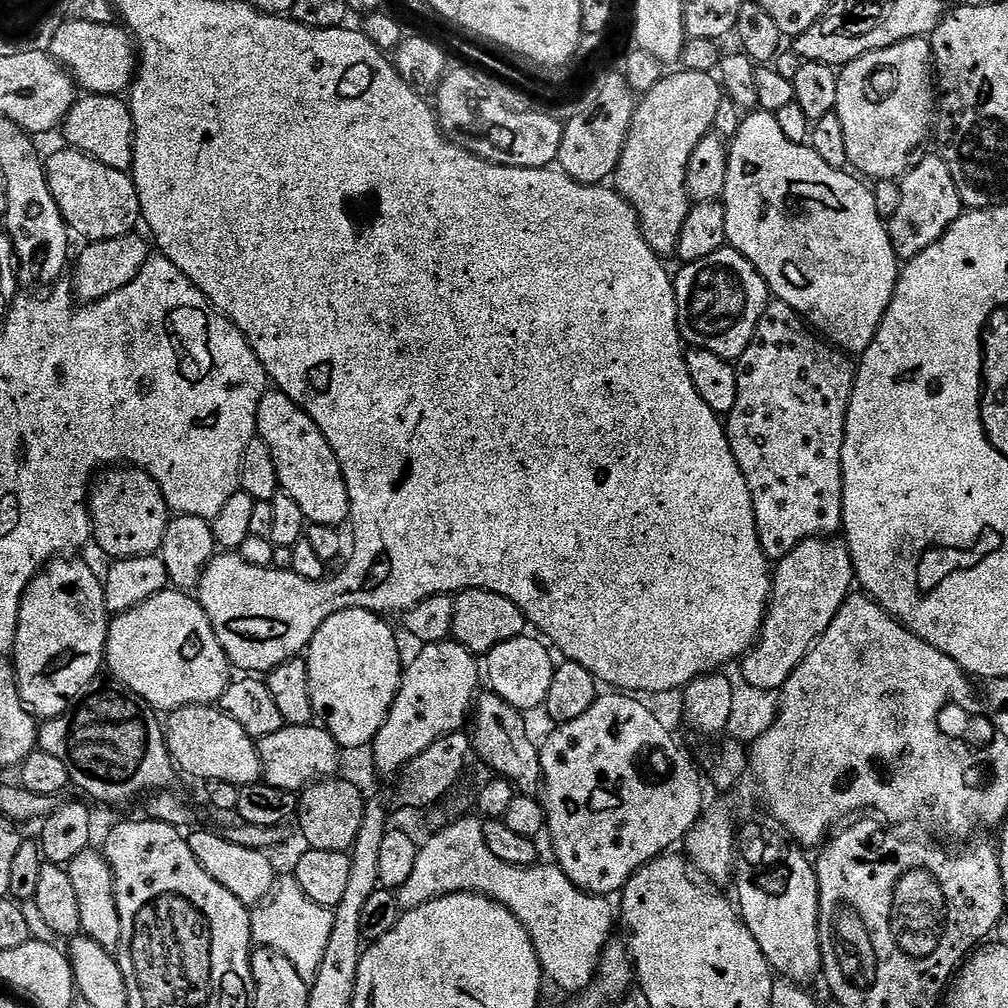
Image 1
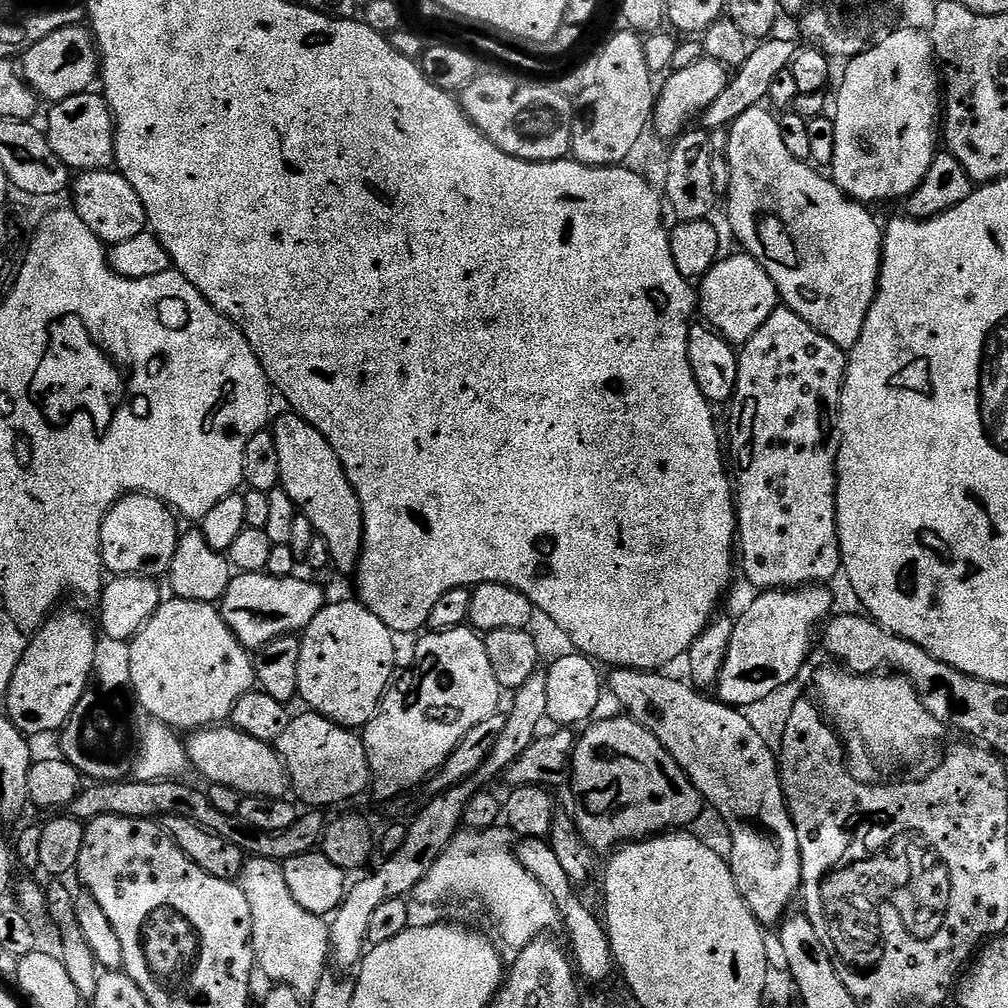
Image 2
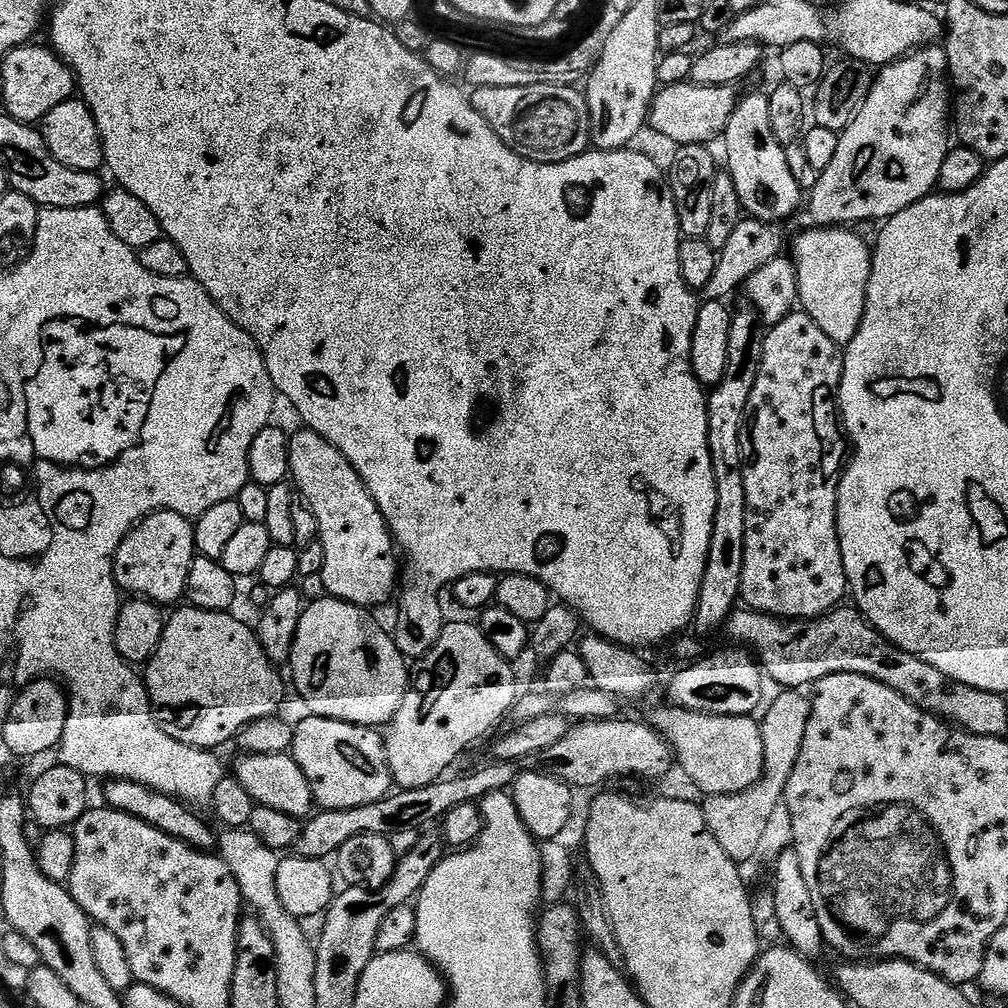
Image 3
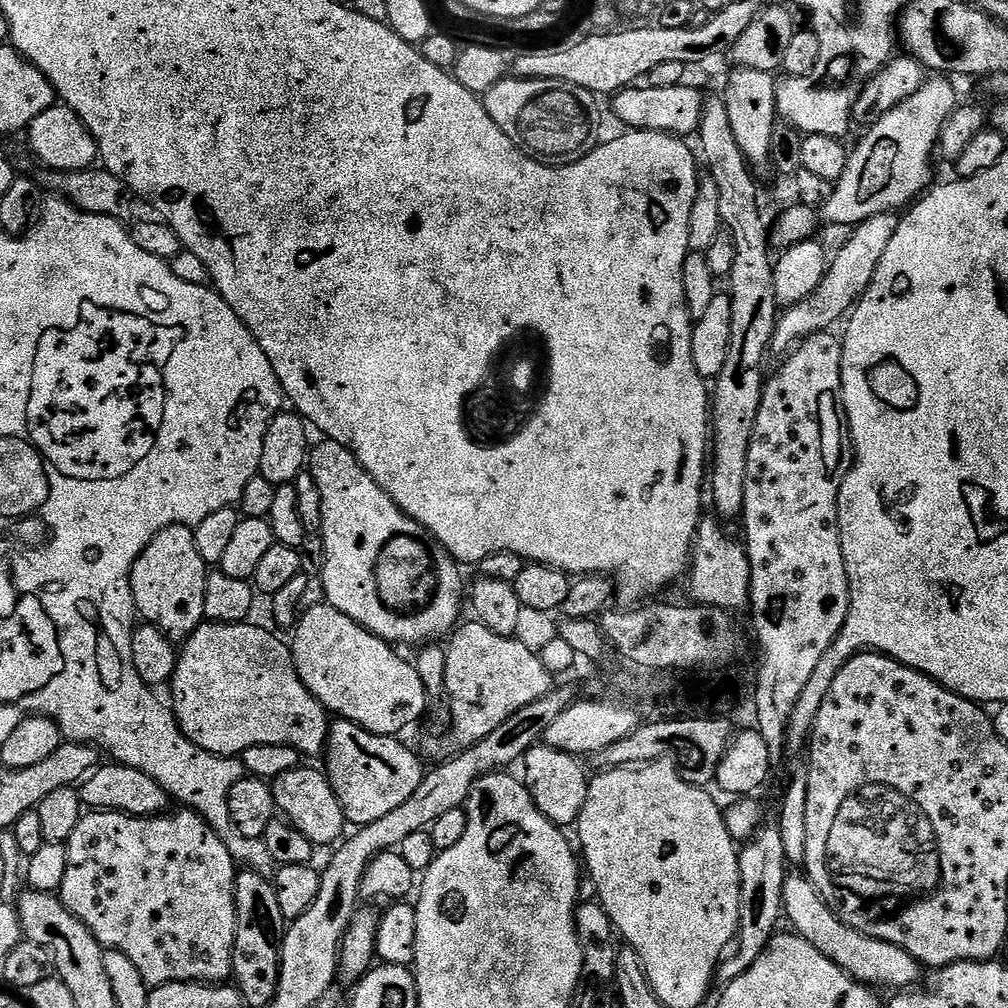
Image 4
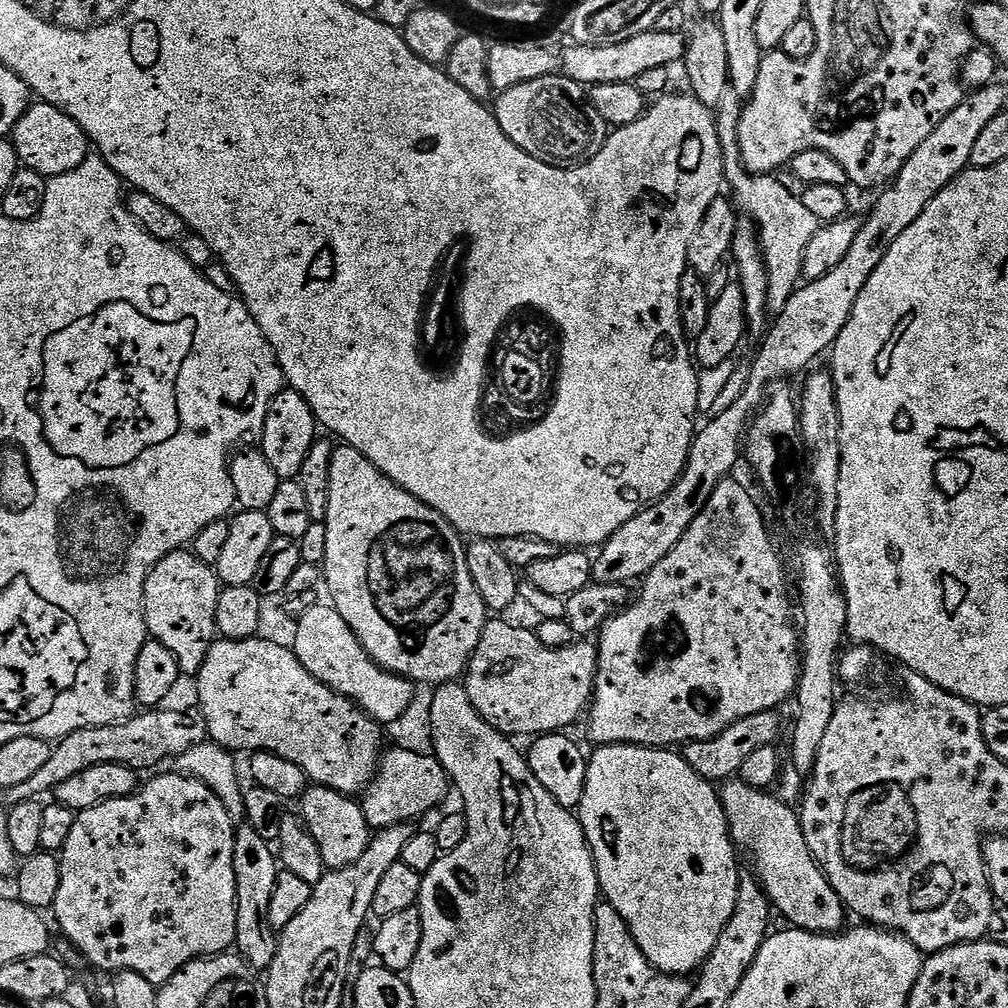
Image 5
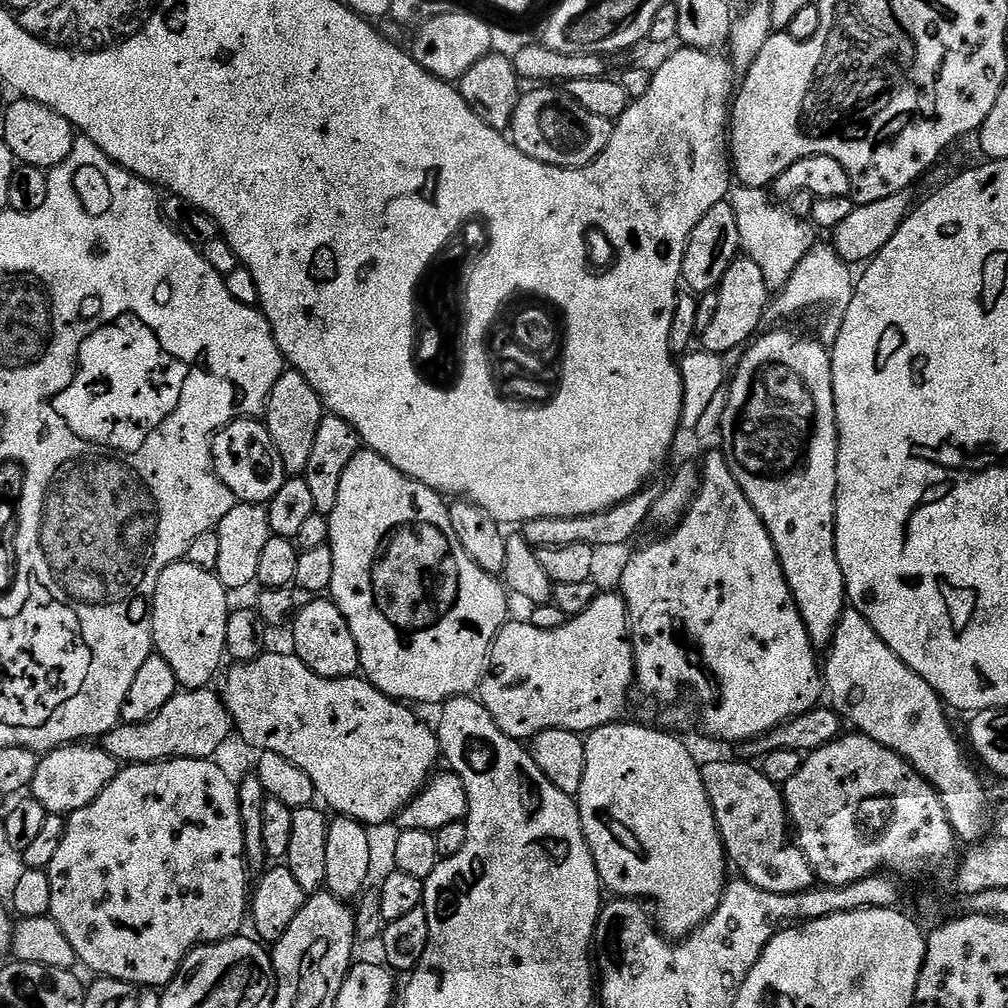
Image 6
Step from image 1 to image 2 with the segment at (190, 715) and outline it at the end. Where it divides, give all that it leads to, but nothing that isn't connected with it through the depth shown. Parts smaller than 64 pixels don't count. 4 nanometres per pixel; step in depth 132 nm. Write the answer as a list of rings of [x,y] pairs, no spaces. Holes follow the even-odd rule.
[[[231,726],[202,728],[193,731],[189,736],[192,736],[186,740],[189,765],[193,769],[197,768],[205,776],[205,781],[230,786],[244,796],[284,796],[289,791],[288,771],[272,744],[262,742],[258,738],[250,738],[250,734],[242,734]]]

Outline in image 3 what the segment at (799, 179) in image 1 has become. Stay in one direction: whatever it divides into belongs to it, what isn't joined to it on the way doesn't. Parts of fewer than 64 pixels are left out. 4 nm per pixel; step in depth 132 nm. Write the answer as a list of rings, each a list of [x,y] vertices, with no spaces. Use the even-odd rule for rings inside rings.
[[[762,91],[756,92],[739,101],[734,114],[724,131],[722,145],[728,151],[726,171],[732,176],[737,187],[738,198],[743,211],[751,219],[762,220],[765,224],[784,222],[787,216],[801,211],[802,190],[790,174],[790,165],[786,162],[785,145],[774,138],[774,126],[770,126],[770,106],[768,97]],[[848,226],[809,228],[790,244],[790,259],[796,265],[798,278],[799,307],[841,346],[847,346],[858,334],[872,273],[873,249],[856,232],[859,231]]]

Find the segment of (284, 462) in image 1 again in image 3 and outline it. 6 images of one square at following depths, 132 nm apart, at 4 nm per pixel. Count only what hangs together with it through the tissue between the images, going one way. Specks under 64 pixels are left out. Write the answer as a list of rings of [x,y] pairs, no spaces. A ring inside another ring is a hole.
[[[299,430],[290,436],[290,470],[288,475],[299,499],[318,518],[320,534],[318,539],[326,550],[326,566],[322,573],[328,596],[356,604],[359,608],[375,609],[375,604],[384,604],[395,597],[398,592],[398,581],[402,576],[401,565],[396,565],[398,549],[392,539],[392,531],[382,518],[382,510],[374,502],[370,490],[362,482],[358,470],[326,438],[311,430]]]

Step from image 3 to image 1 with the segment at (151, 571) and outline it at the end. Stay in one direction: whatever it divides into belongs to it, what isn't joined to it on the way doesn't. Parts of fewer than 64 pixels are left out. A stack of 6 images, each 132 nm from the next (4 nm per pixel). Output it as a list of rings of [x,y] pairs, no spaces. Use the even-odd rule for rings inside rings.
[[[129,467],[127,470],[105,471],[93,483],[88,497],[88,517],[92,520],[94,544],[97,544],[106,555],[112,556],[108,558],[118,561],[126,558],[157,555],[162,546],[162,538],[166,534],[170,509],[158,482],[154,482],[154,478],[150,478],[150,474],[143,468]]]

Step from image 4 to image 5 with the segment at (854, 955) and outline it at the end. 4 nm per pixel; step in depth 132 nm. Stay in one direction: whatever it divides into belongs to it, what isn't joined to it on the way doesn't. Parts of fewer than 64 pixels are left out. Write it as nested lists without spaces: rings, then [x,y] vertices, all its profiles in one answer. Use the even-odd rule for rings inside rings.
[[[739,778],[723,781],[718,791],[728,819],[732,843],[740,850],[748,848],[756,863],[754,875],[768,895],[773,909],[779,915],[781,912],[791,927],[801,928],[803,932],[835,934],[841,931],[845,927],[844,903],[812,856],[797,809],[771,796],[771,791],[750,786]]]

